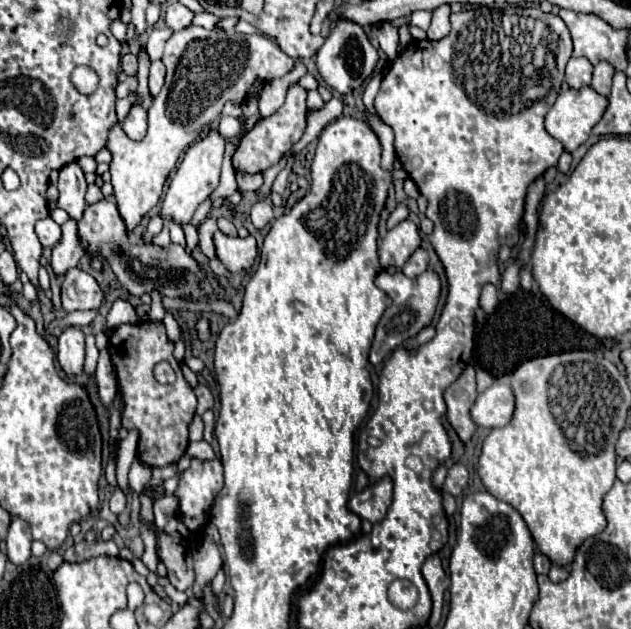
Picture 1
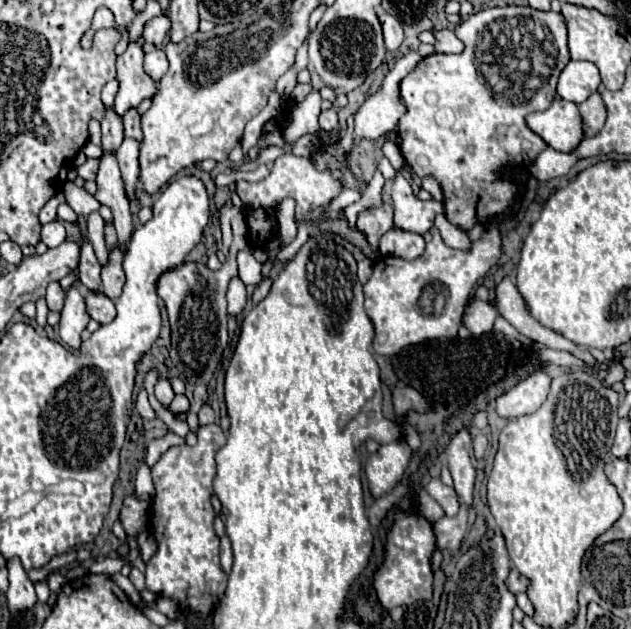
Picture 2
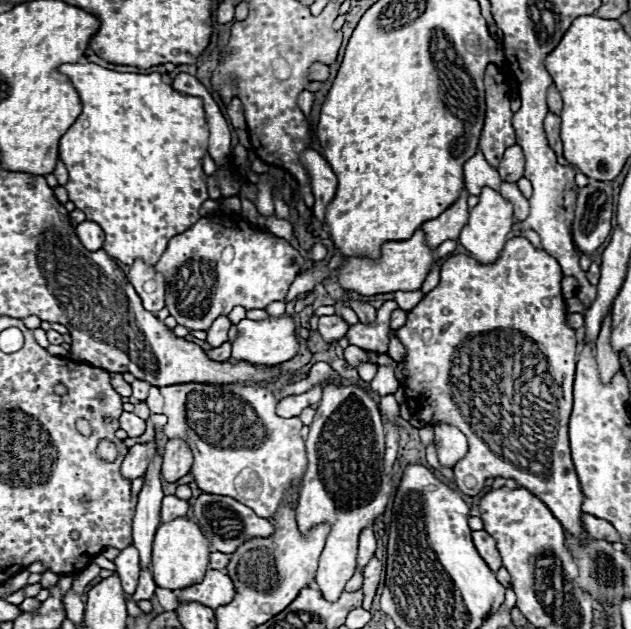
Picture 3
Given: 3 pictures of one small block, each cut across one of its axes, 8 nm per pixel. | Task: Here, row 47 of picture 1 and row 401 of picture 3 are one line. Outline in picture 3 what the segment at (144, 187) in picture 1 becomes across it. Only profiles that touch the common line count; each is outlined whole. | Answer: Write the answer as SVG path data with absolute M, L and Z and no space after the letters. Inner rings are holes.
M174 384L160 388L164 396L164 414L168 416L168 424L164 426L164 434L168 438L182 438L190 444L194 452L192 474L200 490L208 494L230 496L248 508L252 508L262 518L272 518L276 510L286 502L286 490L298 482L306 472L306 450L304 440L300 436L300 428L304 426L300 420L280 418L276 416L276 398L270 386L210 386L210 384Z

